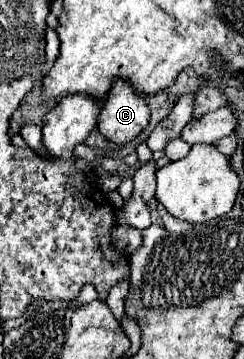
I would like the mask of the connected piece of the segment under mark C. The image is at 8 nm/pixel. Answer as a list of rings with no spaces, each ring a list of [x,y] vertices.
[[[115,81],[97,119],[99,133],[117,145],[125,145],[133,141],[147,123],[149,107],[143,97],[133,93],[125,81]]]

